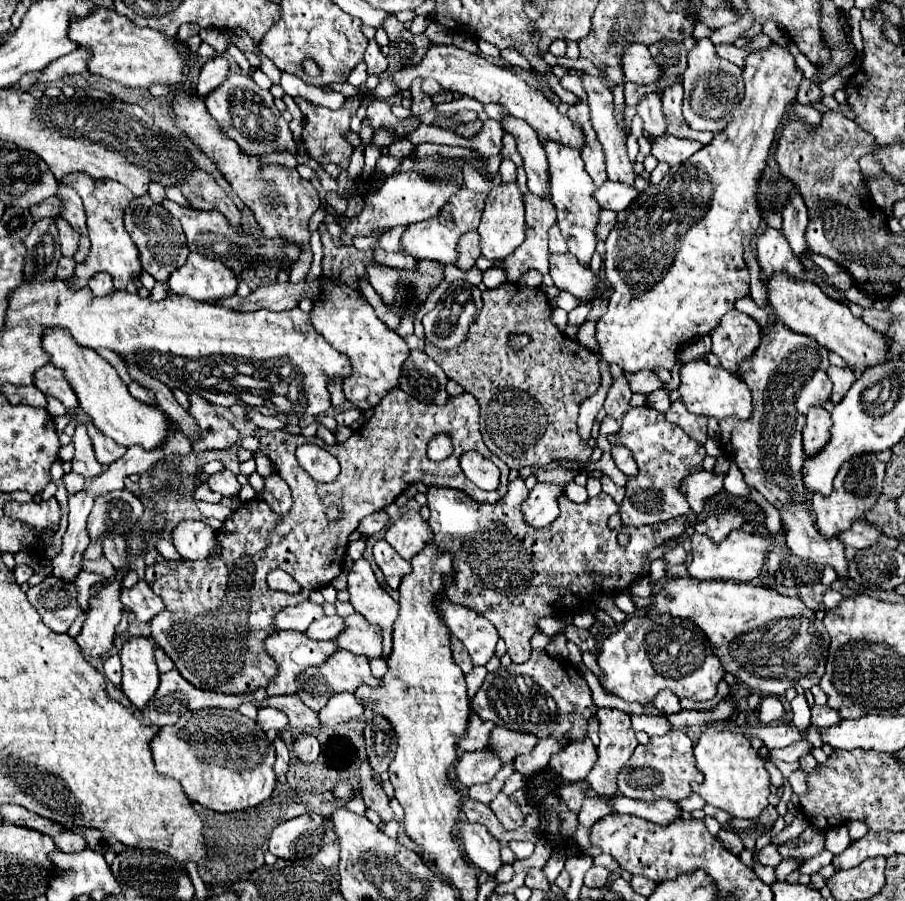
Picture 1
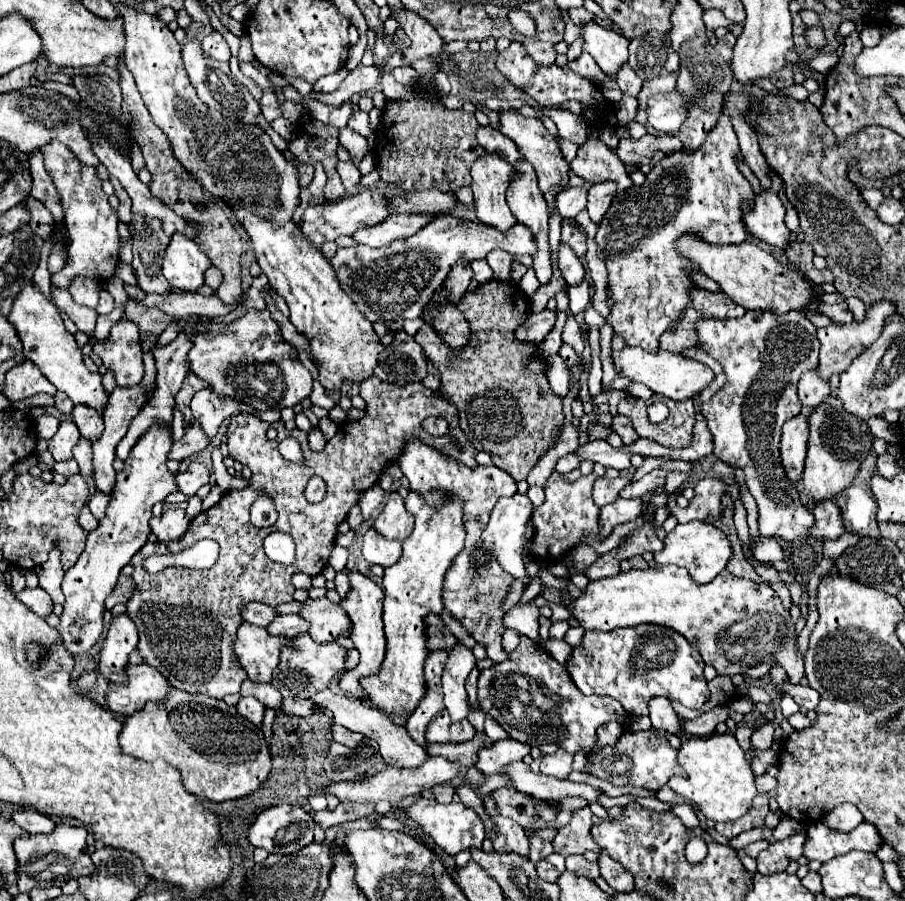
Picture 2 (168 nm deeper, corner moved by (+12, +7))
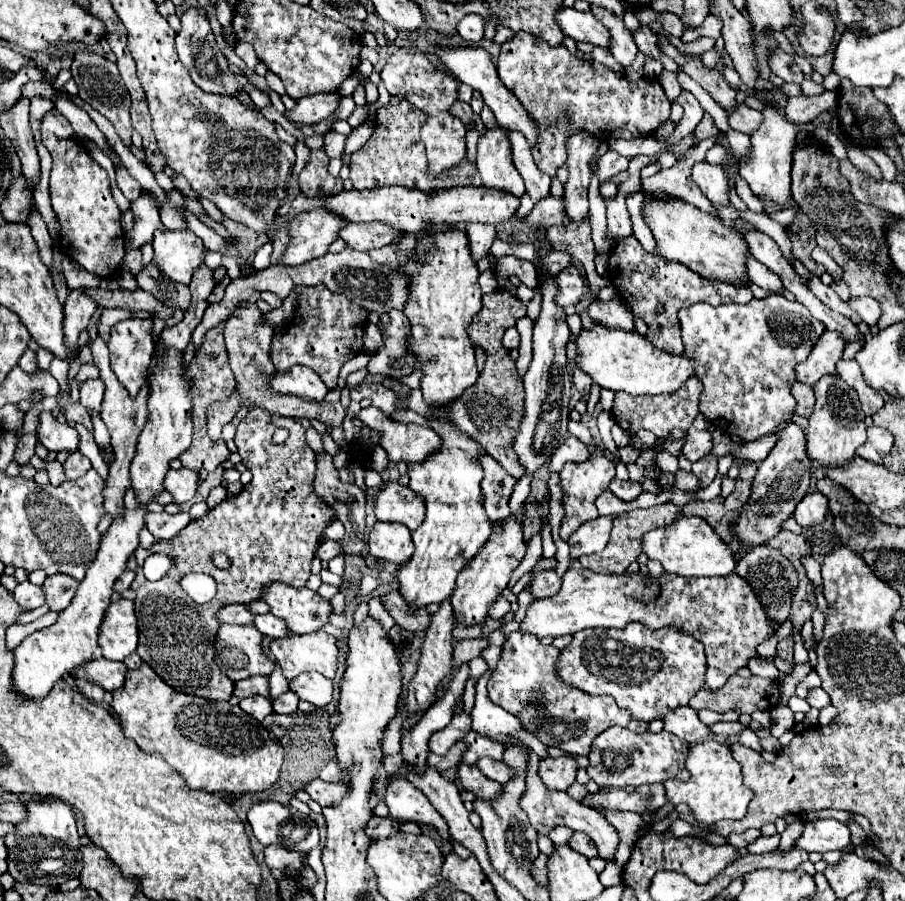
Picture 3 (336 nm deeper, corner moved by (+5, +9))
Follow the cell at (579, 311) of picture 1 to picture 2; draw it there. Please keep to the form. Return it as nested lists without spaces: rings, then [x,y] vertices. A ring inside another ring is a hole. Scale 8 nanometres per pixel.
[[[545,308],[543,312],[537,312],[537,314],[531,314],[527,318],[527,324],[525,326],[519,326],[515,330],[515,338],[517,340],[529,340],[529,342],[535,342],[535,344],[541,344],[543,338],[551,332],[551,328],[555,326],[557,322],[557,310],[549,310]]]

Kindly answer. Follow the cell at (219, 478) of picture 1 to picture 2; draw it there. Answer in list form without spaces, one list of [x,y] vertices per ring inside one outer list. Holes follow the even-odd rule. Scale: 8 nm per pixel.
[[[191,462],[189,466],[187,466],[187,470],[183,470],[183,472],[179,472],[177,476],[175,476],[175,480],[177,480],[177,486],[179,486],[179,490],[183,492],[183,494],[187,494],[187,496],[193,496],[203,484],[207,484],[209,482],[209,468],[205,466],[205,464],[201,464],[201,462]]]

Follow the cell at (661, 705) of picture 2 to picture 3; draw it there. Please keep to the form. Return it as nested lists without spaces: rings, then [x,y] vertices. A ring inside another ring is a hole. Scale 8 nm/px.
[[[682,706],[670,712],[664,718],[664,730],[676,734],[680,740],[686,740],[688,744],[702,742],[710,736],[710,728],[700,722],[696,710],[692,710],[690,706]]]

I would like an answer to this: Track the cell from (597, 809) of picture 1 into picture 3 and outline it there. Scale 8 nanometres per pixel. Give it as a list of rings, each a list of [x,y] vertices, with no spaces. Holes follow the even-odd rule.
[[[574,832],[574,836],[570,838],[568,846],[580,854],[584,854],[586,858],[596,858],[598,856],[598,850],[594,846],[594,842],[590,842],[590,838],[582,832]]]

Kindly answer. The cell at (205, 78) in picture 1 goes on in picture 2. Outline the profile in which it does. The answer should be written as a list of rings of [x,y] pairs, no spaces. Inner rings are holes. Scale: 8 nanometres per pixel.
[[[219,32],[209,34],[209,36],[201,42],[201,48],[203,48],[203,54],[205,54],[205,56],[211,56],[213,60],[229,60],[229,58],[231,58],[229,46],[227,46],[225,38],[223,38]]]

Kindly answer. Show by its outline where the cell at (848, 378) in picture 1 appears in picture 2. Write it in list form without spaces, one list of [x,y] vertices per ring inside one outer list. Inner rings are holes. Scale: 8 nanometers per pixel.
[[[815,370],[805,372],[799,380],[799,400],[803,406],[819,406],[831,392],[831,382],[823,380]]]

